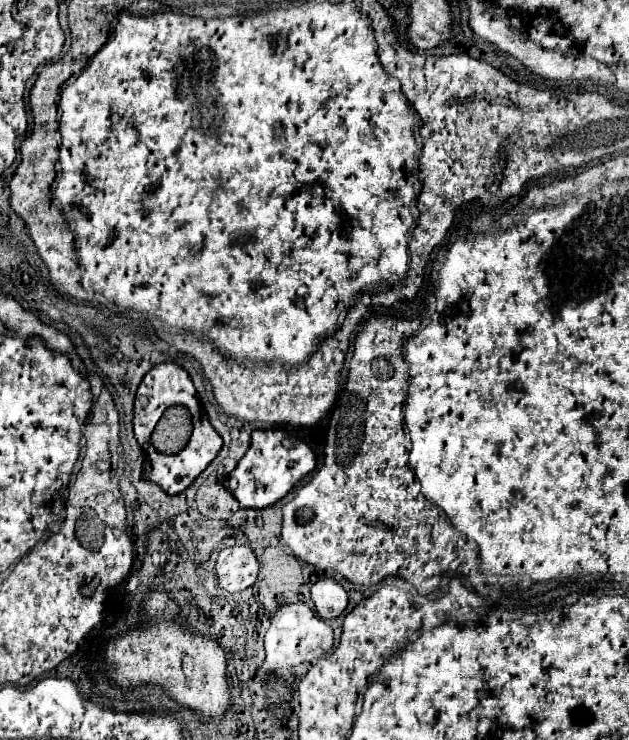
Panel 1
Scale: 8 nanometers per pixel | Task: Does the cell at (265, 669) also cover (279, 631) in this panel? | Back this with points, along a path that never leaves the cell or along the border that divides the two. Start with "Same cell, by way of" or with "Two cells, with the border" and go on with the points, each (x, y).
Same cell, by way of (286, 646)

